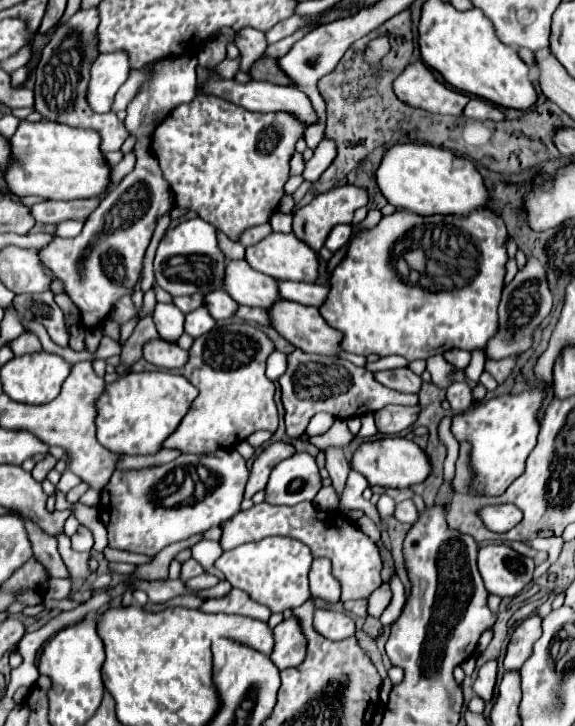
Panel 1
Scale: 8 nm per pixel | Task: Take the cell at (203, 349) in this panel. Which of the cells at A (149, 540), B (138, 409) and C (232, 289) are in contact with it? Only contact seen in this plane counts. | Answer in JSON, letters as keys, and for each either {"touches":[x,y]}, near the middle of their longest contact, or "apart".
{"A":{"touches":[208,452]},"B":{"touches":[190,406]},"C":"apart"}

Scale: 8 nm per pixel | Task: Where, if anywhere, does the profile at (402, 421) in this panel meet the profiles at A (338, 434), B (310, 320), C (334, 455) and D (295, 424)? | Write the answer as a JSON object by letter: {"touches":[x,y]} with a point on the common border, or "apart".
{"A":"apart","B":"apart","C":"apart","D":{"touches":[396,404]}}

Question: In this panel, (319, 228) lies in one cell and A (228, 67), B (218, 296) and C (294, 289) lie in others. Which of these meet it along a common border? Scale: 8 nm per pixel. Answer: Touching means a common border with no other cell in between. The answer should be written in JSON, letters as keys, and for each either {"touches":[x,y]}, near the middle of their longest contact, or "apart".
{"A":"apart","B":"apart","C":"apart"}

